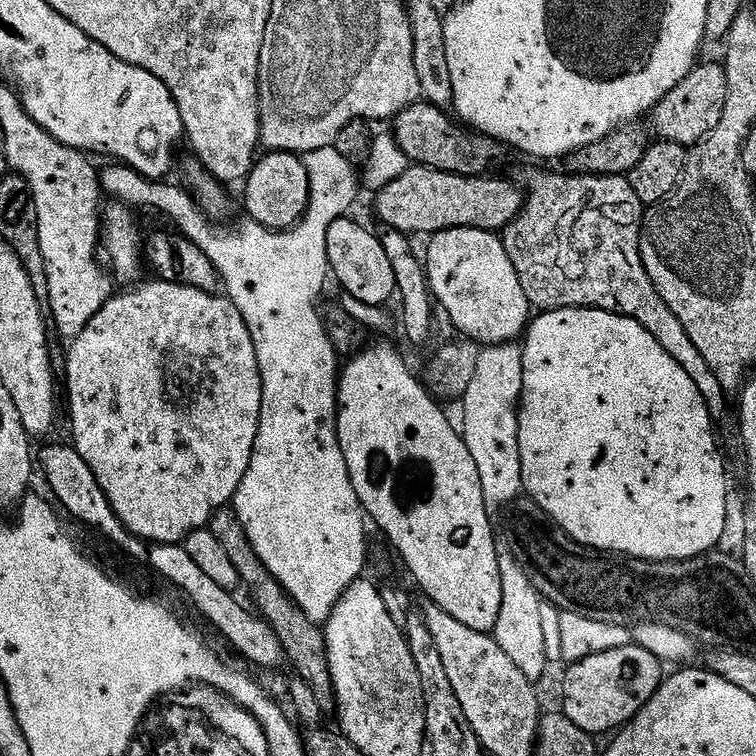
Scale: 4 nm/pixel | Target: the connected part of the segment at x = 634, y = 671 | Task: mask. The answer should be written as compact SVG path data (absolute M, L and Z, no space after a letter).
M633 642L594 654L571 665L565 674L565 702L562 715L574 726L593 734L615 733L631 720L654 698L666 679L665 665L650 650Z

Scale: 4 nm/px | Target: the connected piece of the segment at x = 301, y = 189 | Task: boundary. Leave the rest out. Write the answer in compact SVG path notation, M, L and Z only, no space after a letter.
M268 152L261 155L248 179L243 181L243 188L247 219L258 222L269 230L283 231L295 227L308 208L309 172L297 153Z

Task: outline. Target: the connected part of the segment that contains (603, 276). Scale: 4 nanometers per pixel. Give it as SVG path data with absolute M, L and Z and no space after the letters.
M556 172L530 173L529 176L525 178L524 184L522 183L523 191L526 193L526 199L524 208L520 211L520 217L518 217L513 224L509 224L502 232L502 239L506 246L506 254L510 254L510 262L514 262L514 270L518 270L518 282L522 282L522 290L526 290L526 298L528 299L529 305L536 310L551 310L554 308L597 308L598 310L606 310L607 312L613 312L619 316L625 316L626 318L634 318L634 322L646 326L646 330L650 330L650 334L654 334L654 338L658 338L658 346L662 346L662 350L666 350L666 354L670 354L670 358L674 358L674 362L678 362L678 366L682 366L682 370L686 370L686 374L690 374L694 386L698 386L698 391L702 394L702 398L710 410L713 421L720 422L720 420L726 419L728 416L729 393L722 386L722 382L718 382L718 378L714 378L714 370L710 370L710 366L706 363L706 358L702 358L702 354L698 354L698 346L694 346L694 342L690 342L690 334L686 334L682 322L678 322L676 315L670 311L670 306L666 306L666 302L662 302L662 296L658 294L658 290L654 290L654 286L650 282L650 276L646 274L646 266L642 266L640 225L644 222L646 205L640 201L638 194L634 194L627 175L563 175L564 176L559 176Z

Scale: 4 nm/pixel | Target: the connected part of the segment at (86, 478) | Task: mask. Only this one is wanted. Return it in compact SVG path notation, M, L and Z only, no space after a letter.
M54 444L46 447L38 454L38 468L44 474L44 478L60 502L59 507L67 512L80 523L98 532L113 544L126 552L132 559L140 562L148 557L151 568L166 581L184 592L192 602L195 610L208 622L226 641L248 662L266 670L285 667L287 656L278 636L268 623L257 613L242 606L236 596L216 585L211 577L205 573L191 560L190 554L186 553L183 545L158 544L149 546L148 542L137 538L132 532L127 531L125 524L114 514L105 491L99 486L94 472L86 464L76 451L75 447L66 444L60 446Z

